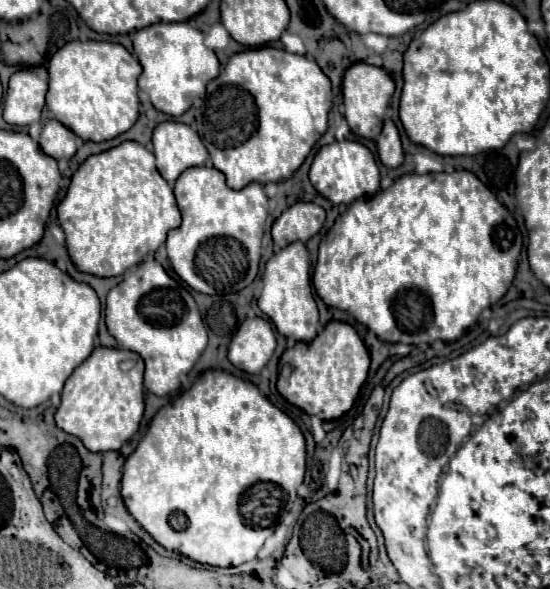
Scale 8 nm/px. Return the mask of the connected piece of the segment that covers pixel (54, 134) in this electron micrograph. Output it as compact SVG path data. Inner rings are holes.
M49 120L41 132L39 144L43 152L53 156L55 160L71 158L77 150L77 136L57 120Z

